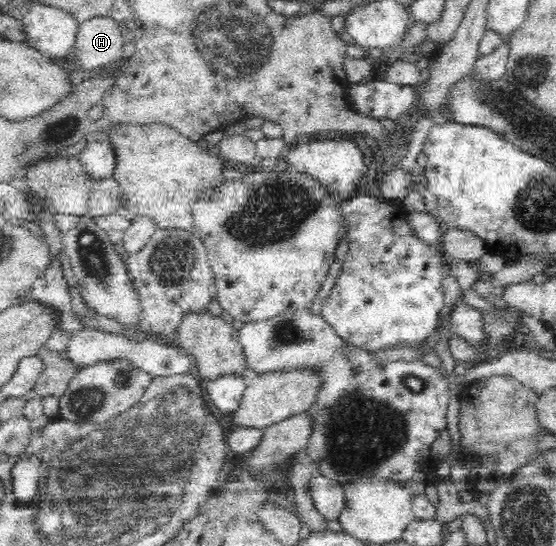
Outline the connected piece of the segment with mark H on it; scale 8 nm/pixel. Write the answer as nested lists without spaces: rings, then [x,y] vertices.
[[[93,17],[80,24],[75,55],[83,70],[98,70],[124,58],[123,29],[109,17]]]

